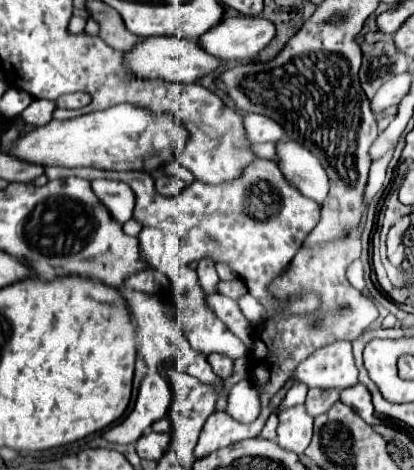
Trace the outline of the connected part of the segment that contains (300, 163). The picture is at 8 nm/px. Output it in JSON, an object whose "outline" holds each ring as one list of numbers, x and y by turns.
{"outline":[[280,141,278,143,280,171,284,177,300,189,302,195,322,203,328,193,328,177,316,157,302,147,298,141]]}

